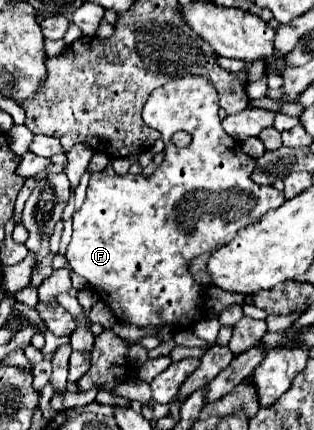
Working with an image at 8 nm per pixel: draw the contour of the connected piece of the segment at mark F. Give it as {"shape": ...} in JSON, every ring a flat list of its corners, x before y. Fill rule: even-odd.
{"shape":[[201,76,173,78,165,86,155,88,143,108,145,124,159,130,165,142,167,156,161,166,157,166,151,176,91,174,87,198,81,210,73,214,73,238,65,256,71,270,91,284,91,288,107,302,121,322,135,324,139,328,195,326,201,318,205,318,205,294,203,286,189,270,191,260,205,252,215,252,233,240,241,228,255,224,267,210,285,202,285,194,277,188,259,186,251,180,253,166,257,162,253,156,241,152,236,141,224,131,218,116,219,108,218,94,209,80],[191,125,193,142,187,148,177,148,171,142,171,136,179,130,191,132]]}

